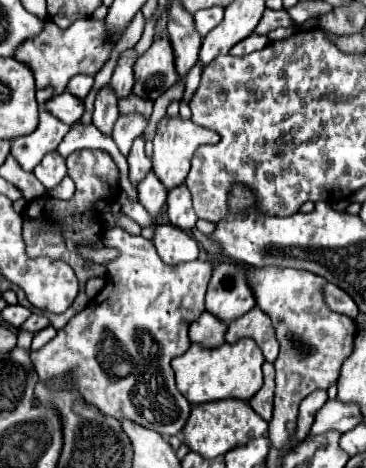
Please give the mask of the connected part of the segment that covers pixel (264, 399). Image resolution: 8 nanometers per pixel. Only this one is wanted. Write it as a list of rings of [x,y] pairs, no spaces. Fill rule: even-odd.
[[[264,363],[264,385],[262,389],[250,399],[250,407],[266,421],[272,417],[272,397],[274,397],[274,365]]]

